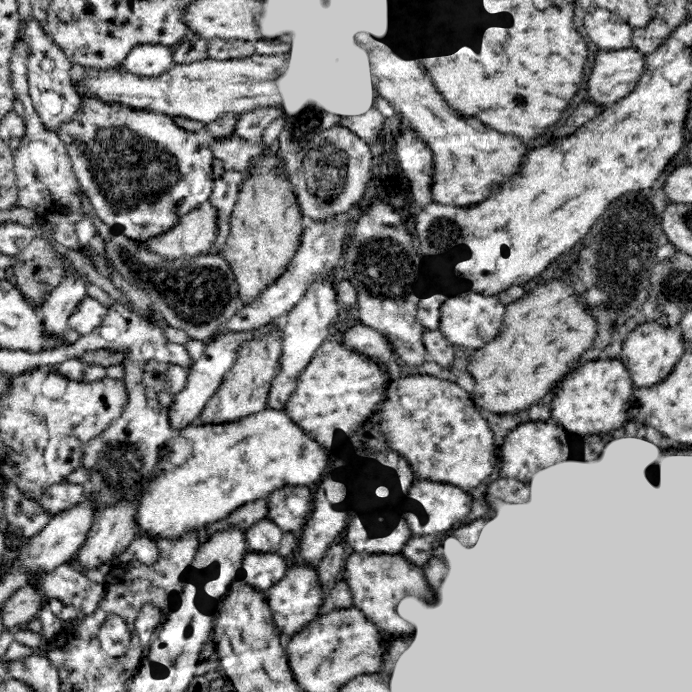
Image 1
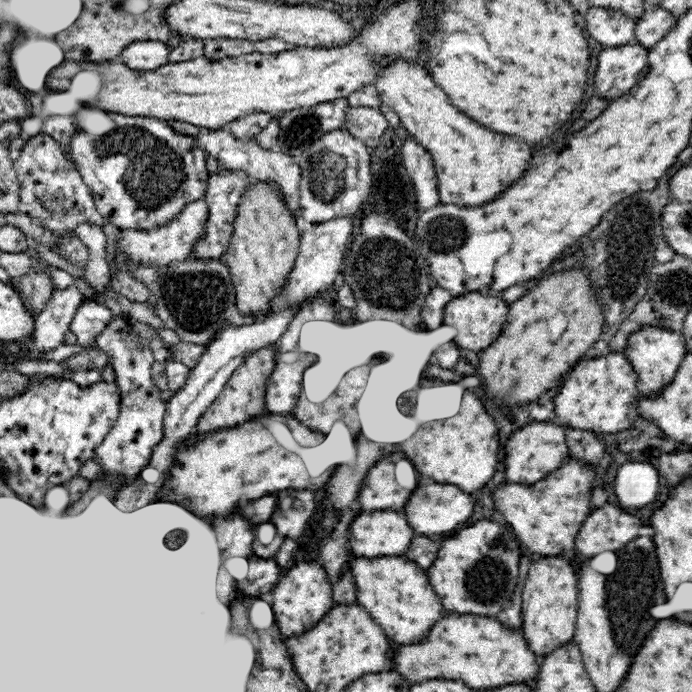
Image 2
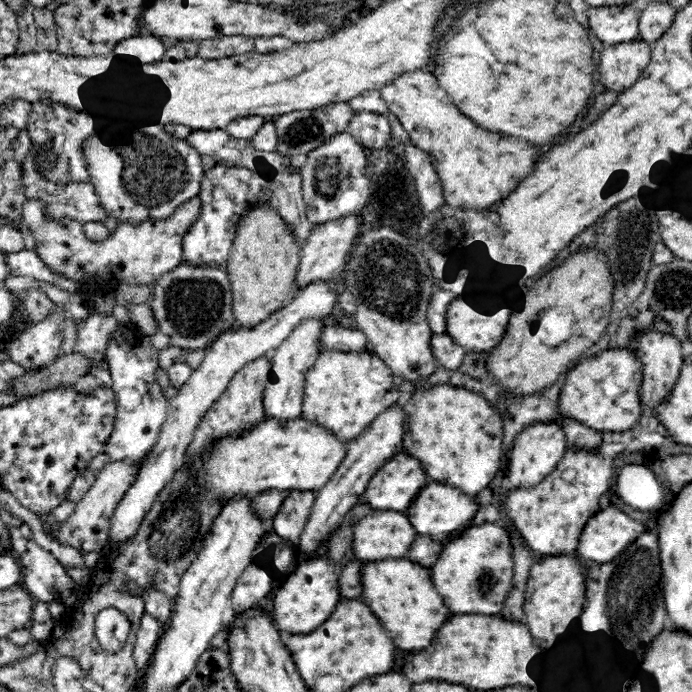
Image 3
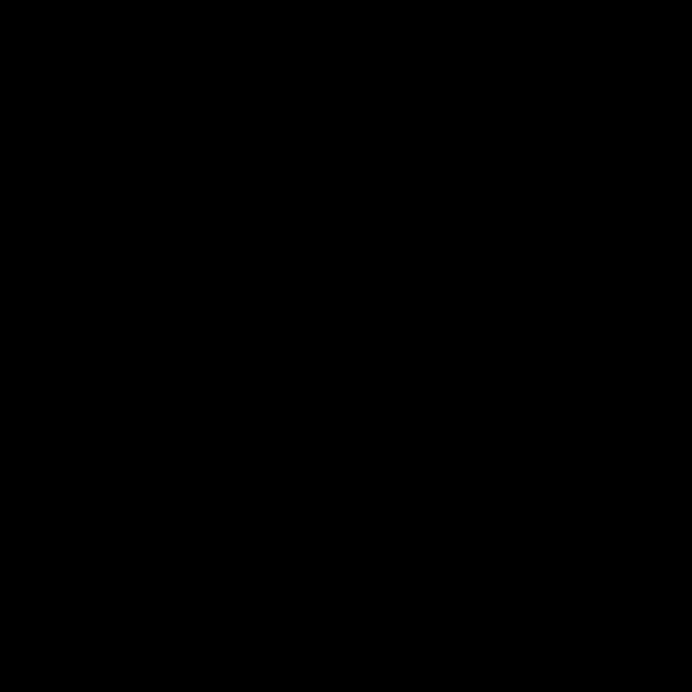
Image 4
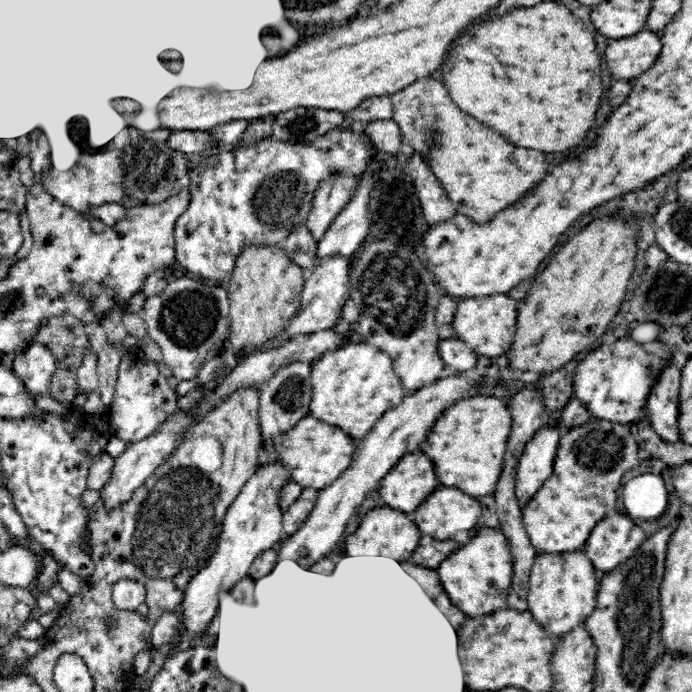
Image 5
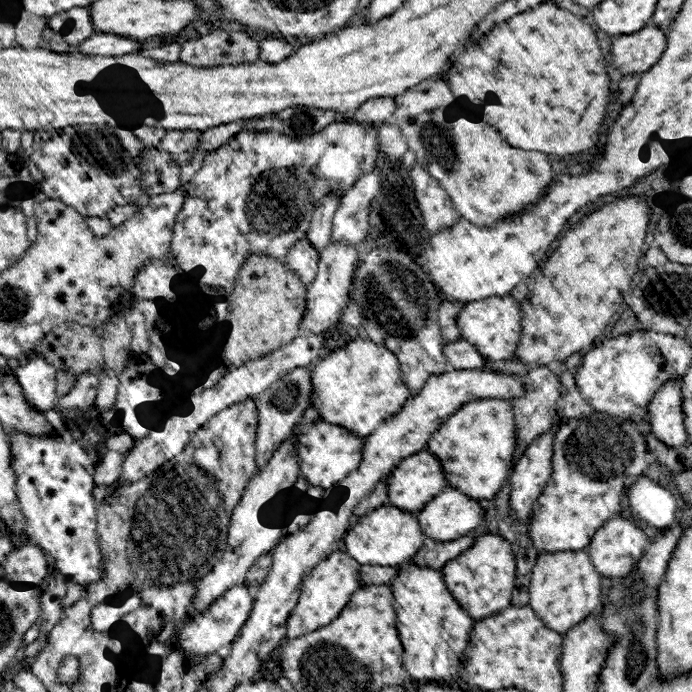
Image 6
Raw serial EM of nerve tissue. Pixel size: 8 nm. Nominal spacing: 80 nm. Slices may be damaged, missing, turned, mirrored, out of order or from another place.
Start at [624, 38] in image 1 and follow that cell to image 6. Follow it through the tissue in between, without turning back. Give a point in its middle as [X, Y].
[629, 8]

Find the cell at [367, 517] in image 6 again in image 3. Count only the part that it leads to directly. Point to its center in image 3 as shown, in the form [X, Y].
[382, 535]

